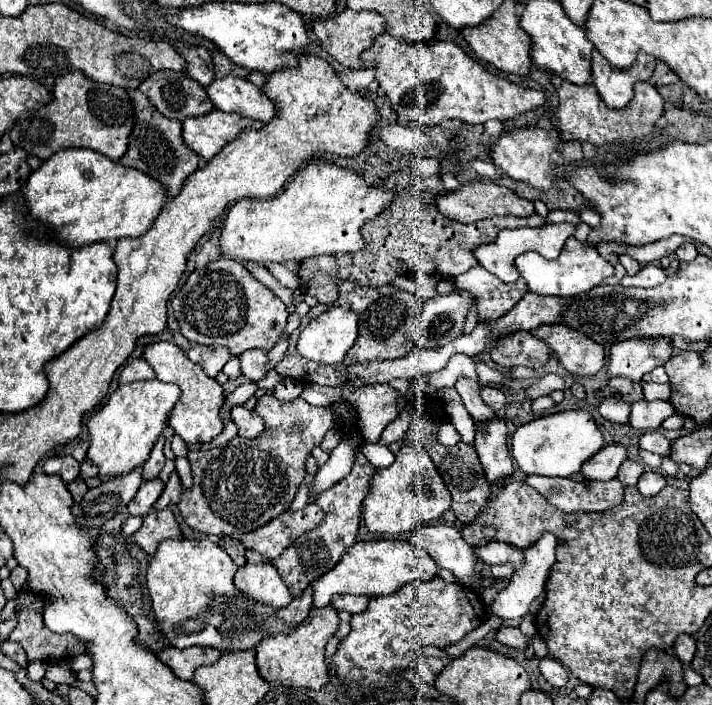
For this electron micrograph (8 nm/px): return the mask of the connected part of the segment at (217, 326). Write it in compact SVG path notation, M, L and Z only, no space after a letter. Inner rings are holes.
M218 258L214 262L208 262L204 268L194 270L188 276L186 284L182 286L182 290L174 296L172 308L174 308L176 320L180 322L182 334L190 342L206 344L206 346L220 344L220 346L226 346L232 356L238 356L250 348L260 348L264 352L272 350L276 346L280 332L284 330L286 318L288 318L288 310L286 310L284 302L270 288L266 288L262 282L258 282L244 266L240 266L234 260L226 260L226 258Z

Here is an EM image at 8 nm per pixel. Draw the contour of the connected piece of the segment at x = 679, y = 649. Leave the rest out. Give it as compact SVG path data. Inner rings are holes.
M688 634L678 636L678 640L674 644L674 652L682 660L682 664L688 666L690 660L692 660L692 656L694 656L694 652L696 652L696 640L692 636L688 636Z

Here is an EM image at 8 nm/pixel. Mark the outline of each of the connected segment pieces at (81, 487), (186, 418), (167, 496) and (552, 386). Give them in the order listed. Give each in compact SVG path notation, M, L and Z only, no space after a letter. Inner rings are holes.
M76 478L74 482L70 482L66 486L68 486L68 490L70 490L74 500L82 500L82 496L88 492L88 486L86 486L86 482L82 478Z
M170 342L148 344L142 352L142 358L150 364L150 368L154 370L154 374L160 382L174 382L182 392L176 406L172 408L166 424L170 428L174 428L174 432L188 444L214 440L224 428L224 424L220 420L220 408L224 402L222 386L214 378L206 376L202 366L192 364L190 358L176 344L170 344Z
M174 472L174 474L170 476L170 480L166 482L166 488L164 488L162 496L156 500L154 508L156 508L156 510L164 510L164 508L168 508L168 506L176 506L176 504L180 502L182 492L184 492L184 486L180 484L178 474Z
M546 374L544 378L536 380L532 386L526 388L526 398L528 400L536 400L540 396L546 396L546 394L554 392L554 390L564 390L564 386L566 384L564 384L562 376L558 376L558 374Z

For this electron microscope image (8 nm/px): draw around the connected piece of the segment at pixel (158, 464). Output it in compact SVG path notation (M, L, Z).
M160 436L158 440L156 440L156 444L154 444L154 448L152 448L152 452L150 452L150 458L144 462L144 466L142 466L142 478L144 480L154 480L154 478L158 478L158 474L160 474L160 470L162 470L162 466L164 466L164 462L166 462L166 458L164 458L164 454L162 454L162 446L164 446L164 436Z

